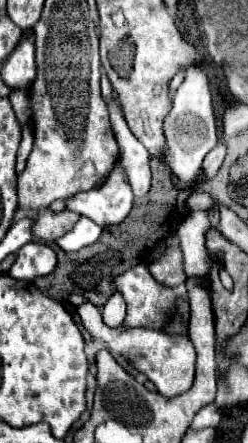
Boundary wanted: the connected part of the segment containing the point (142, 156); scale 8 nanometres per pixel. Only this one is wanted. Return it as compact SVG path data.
M117 102L109 104L109 117L117 144L119 144L119 164L125 168L125 172L129 176L129 184L133 188L135 198L143 198L151 186L149 152L129 130L120 104Z

